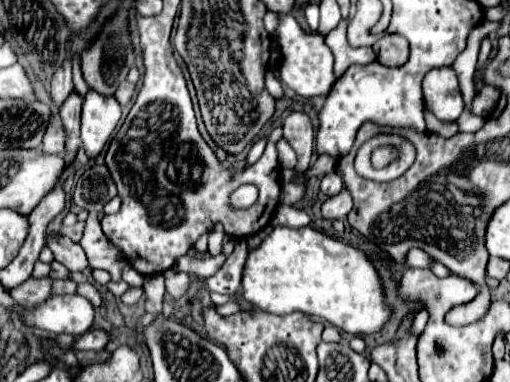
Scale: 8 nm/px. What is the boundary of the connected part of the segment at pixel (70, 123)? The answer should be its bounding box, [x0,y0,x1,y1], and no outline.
[59,91,83,165]

